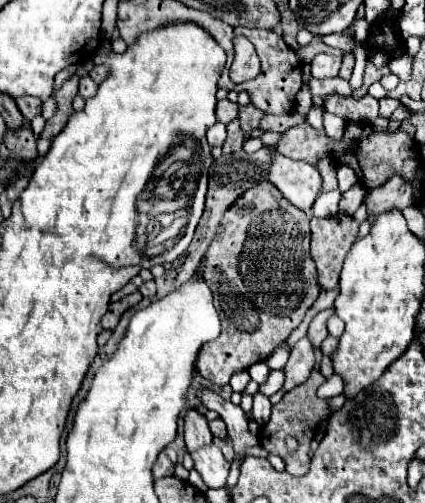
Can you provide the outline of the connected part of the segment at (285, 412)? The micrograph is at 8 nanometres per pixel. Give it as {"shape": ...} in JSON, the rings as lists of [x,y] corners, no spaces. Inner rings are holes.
{"shape":[[[315,369],[311,373],[309,381],[305,381],[305,385],[295,387],[277,405],[273,405],[273,415],[271,415],[269,423],[263,425],[261,431],[259,431],[259,443],[261,443],[261,447],[265,451],[269,451],[269,453],[279,455],[285,461],[285,465],[287,465],[285,471],[291,473],[291,475],[305,475],[309,471],[309,461],[311,461],[309,459],[309,443],[311,443],[311,439],[313,439],[315,429],[319,427],[319,423],[331,415],[329,401],[317,397],[317,389],[325,381],[327,379]],[[289,435],[297,437],[297,441],[299,441],[299,449],[295,453],[289,453],[287,447],[285,447],[285,437],[289,437]]]}

